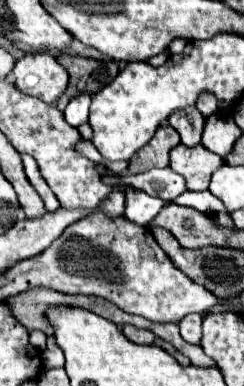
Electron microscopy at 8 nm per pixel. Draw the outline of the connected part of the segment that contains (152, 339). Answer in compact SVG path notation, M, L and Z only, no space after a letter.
M126 324L124 328L122 328L122 332L126 334L126 338L130 338L132 342L136 342L136 344L156 344L156 346L160 346L160 348L164 348L168 354L172 354L182 366L188 366L190 364L190 360L186 358L186 356L182 356L176 348L172 348L168 342L164 342L164 340L160 340L160 338L156 338L156 334L152 334L150 330L140 330L140 328L136 328L136 326L130 326L130 324Z

